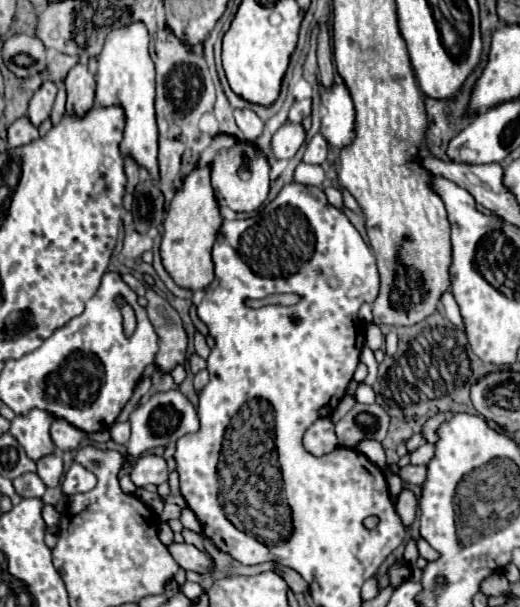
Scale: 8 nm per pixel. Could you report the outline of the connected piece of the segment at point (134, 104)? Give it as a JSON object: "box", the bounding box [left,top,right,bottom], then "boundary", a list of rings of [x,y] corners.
{"box":[97,22,159,180],"boundary":[[[133,22],[121,30],[113,30],[107,36],[105,48],[99,56],[97,72],[97,102],[101,106],[121,104],[125,110],[125,128],[123,142],[119,150],[123,157],[131,156],[141,168],[159,180],[157,166],[157,122],[155,122],[155,66],[149,58],[149,36],[147,28],[141,22]]]}

